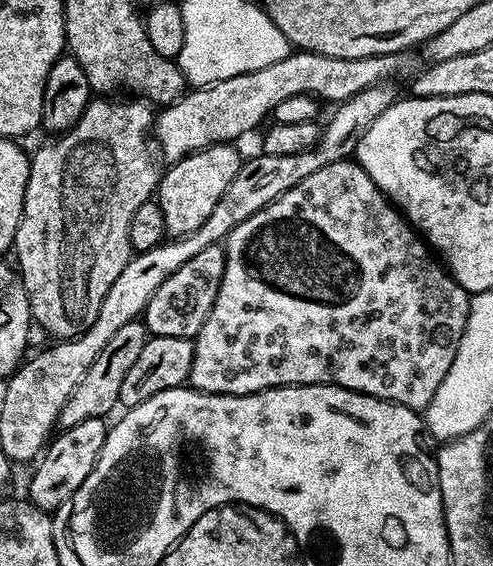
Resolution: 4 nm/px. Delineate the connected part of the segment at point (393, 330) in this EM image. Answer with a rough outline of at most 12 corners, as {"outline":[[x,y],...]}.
{"outline":[[357,160],[226,236],[189,384],[432,403],[471,294]]}

